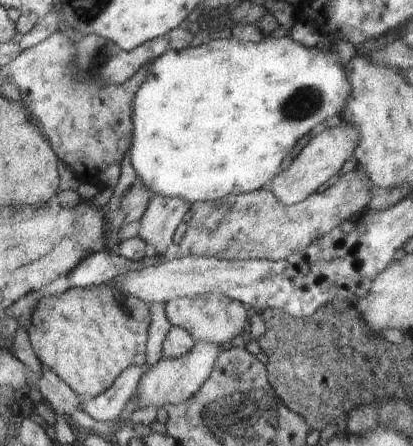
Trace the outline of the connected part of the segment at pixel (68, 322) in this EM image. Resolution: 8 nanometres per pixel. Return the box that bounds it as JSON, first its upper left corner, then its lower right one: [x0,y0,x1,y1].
[29,281,151,398]

